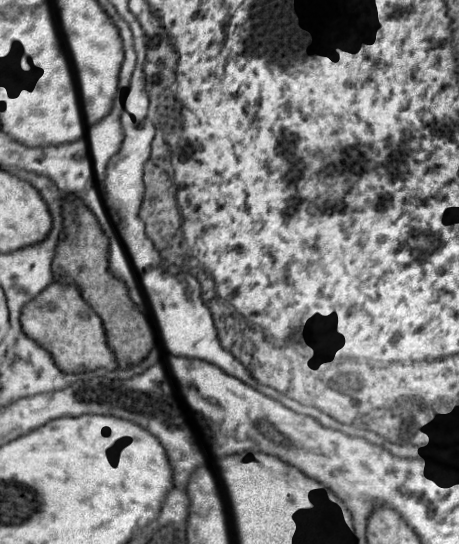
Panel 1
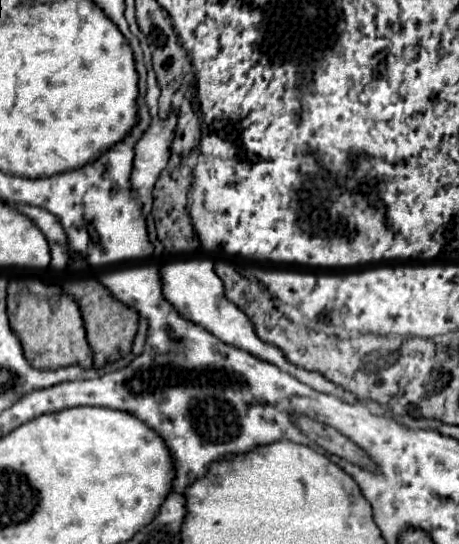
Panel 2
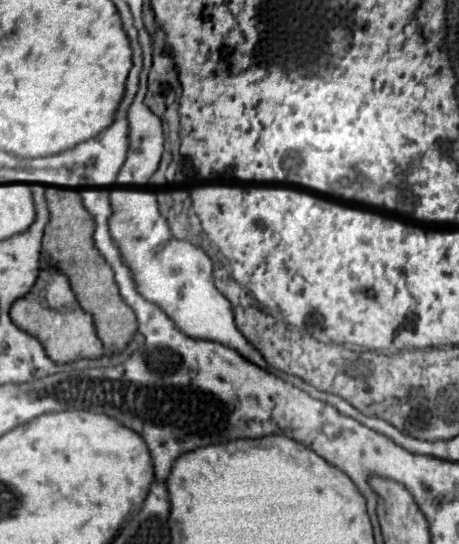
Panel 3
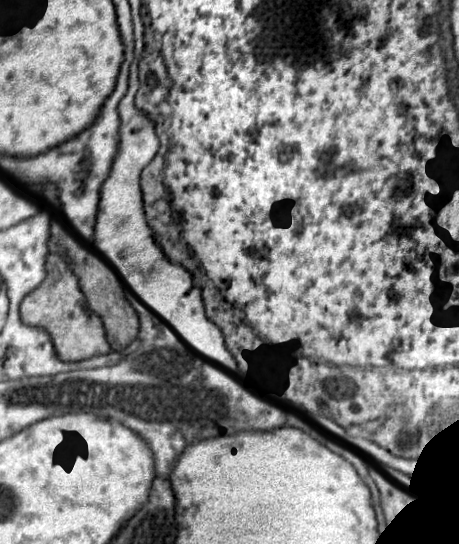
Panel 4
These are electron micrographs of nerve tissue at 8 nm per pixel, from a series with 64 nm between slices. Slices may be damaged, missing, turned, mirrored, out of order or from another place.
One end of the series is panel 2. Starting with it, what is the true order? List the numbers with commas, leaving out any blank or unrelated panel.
2, 1, 3, 4

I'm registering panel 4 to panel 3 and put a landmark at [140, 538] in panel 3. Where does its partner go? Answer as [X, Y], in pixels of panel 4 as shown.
[146, 536]

